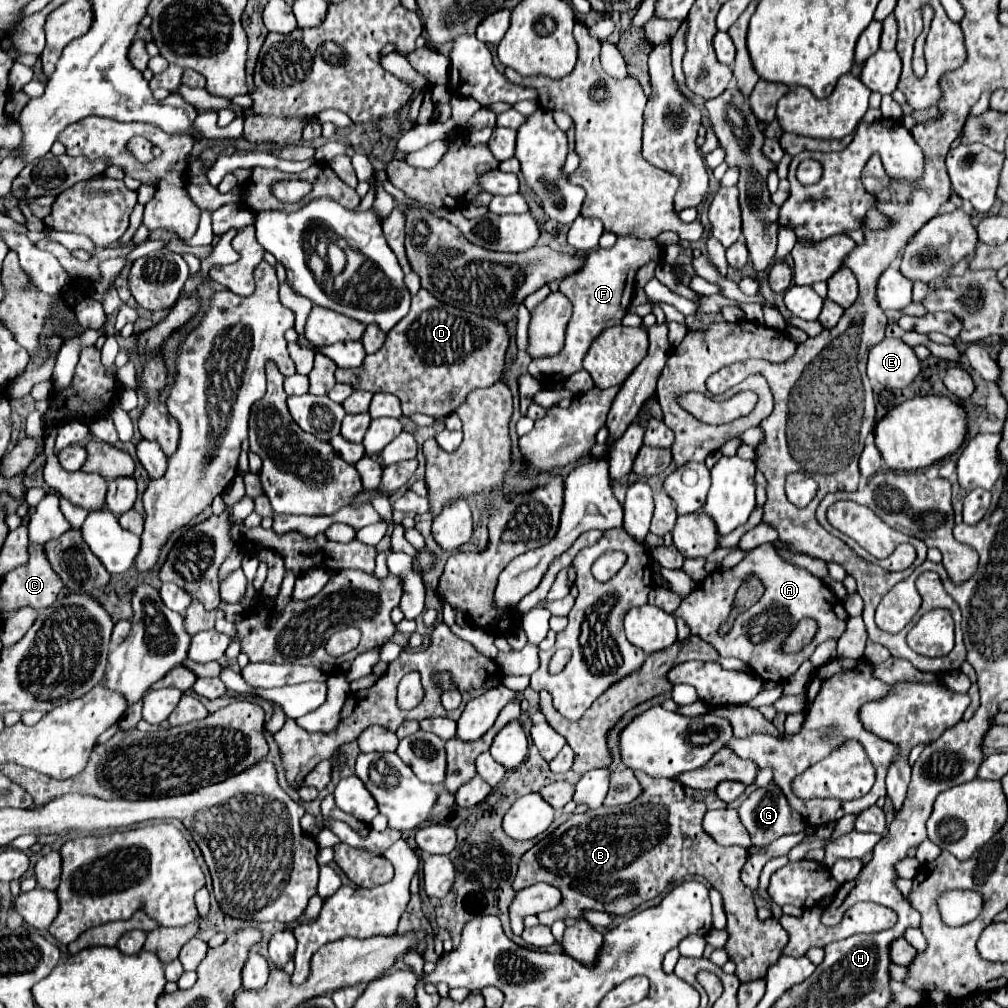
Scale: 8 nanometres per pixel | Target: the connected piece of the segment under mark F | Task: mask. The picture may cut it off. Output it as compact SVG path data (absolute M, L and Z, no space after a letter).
M631 234L617 238L613 248L607 250L593 250L585 256L585 268L581 268L577 274L561 280L559 290L571 300L573 304L573 314L571 320L565 328L565 346L563 350L553 356L553 358L543 358L543 360L533 360L529 364L529 374L539 380L541 384L559 384L565 382L571 374L579 372L583 368L583 358L593 344L593 340L601 334L601 330L609 326L621 324L621 318L625 316L633 292L635 292L635 274L641 266L649 264L651 260L661 262L665 248L655 244L655 252L645 246L645 240L635 238Z

